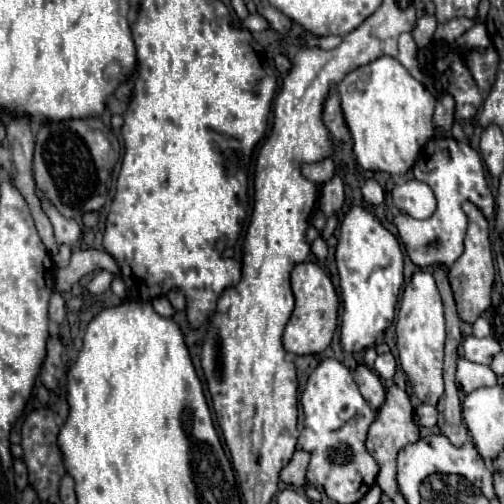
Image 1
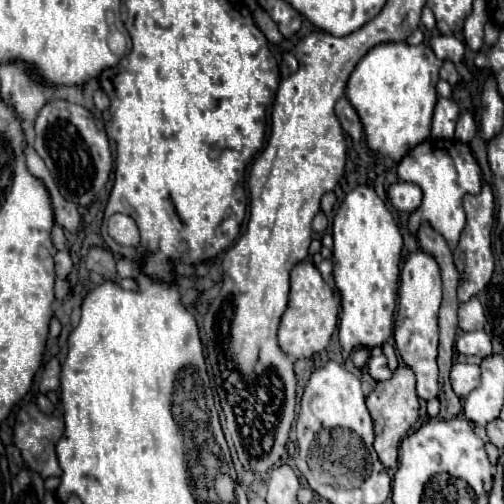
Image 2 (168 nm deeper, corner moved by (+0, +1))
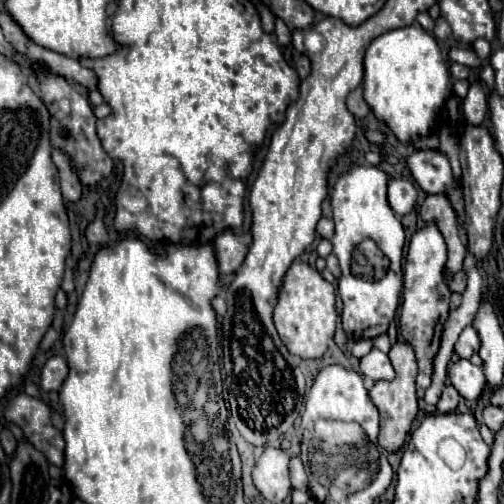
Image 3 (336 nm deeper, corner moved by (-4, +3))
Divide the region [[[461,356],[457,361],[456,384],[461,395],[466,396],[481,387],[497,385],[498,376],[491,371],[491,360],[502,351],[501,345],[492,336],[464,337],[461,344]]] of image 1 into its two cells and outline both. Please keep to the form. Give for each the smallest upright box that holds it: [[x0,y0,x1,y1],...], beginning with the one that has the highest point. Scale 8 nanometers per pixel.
[[460,335,502,366],[456,355,498,396]]

